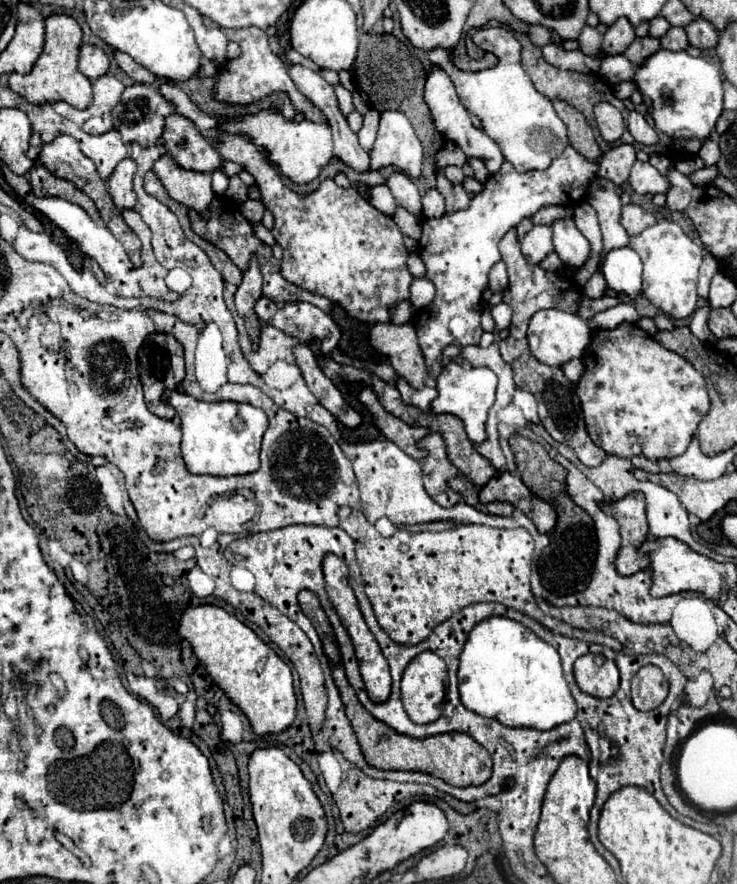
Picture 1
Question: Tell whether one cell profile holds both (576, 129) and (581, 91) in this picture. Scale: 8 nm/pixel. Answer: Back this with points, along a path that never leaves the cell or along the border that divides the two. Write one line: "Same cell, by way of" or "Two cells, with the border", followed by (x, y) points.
Two cells, with the border (552, 101), (556, 99), (564, 100), (585, 115), (587, 122), (594, 130), (594, 137), (602, 153)

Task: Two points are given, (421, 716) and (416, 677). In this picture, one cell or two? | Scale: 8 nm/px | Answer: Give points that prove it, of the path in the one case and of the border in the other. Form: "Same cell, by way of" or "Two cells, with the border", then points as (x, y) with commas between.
Same cell, by way of (408, 706)

